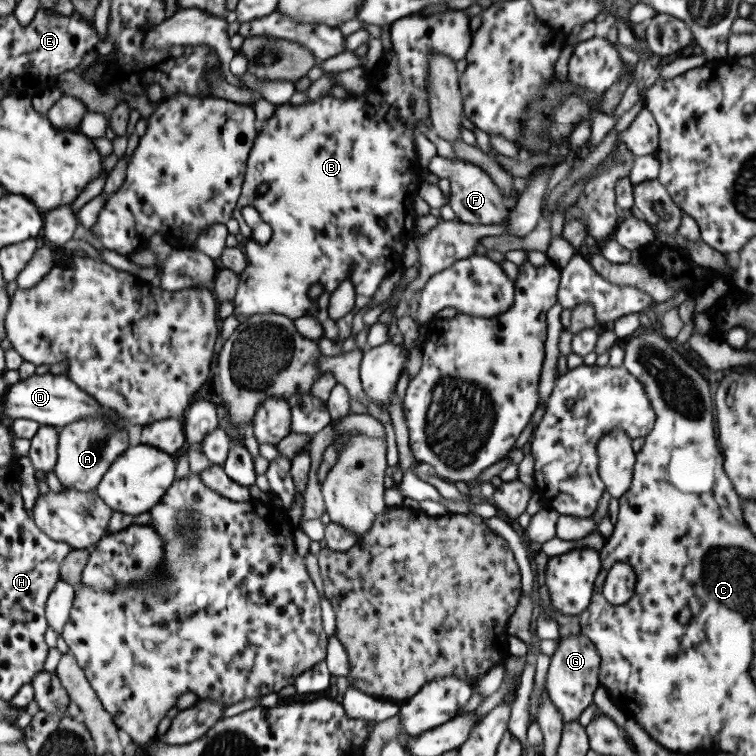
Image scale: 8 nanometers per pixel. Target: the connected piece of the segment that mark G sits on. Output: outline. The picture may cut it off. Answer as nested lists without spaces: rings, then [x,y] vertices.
[[[584,633],[559,638],[558,646],[551,656],[544,684],[552,704],[562,713],[564,722],[578,721],[580,714],[593,704],[594,692],[600,686],[601,662],[597,646],[594,646]]]

